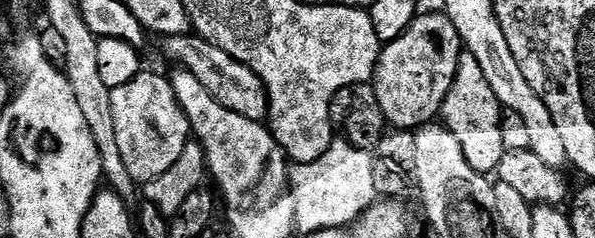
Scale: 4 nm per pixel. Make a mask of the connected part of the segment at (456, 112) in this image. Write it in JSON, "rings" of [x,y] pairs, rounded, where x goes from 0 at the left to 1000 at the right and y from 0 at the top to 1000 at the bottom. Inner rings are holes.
{"rings":[[[776,223],[770,248],[770,303],[763,315],[763,370],[750,399],[750,420],[743,433],[743,483],[750,496],[750,517],[756,529],[760,563],[770,580],[770,601],[776,613],[776,651],[783,664],[783,685],[797,718],[832,723],[837,681],[849,647],[849,618],[844,605],[844,492],[845,454],[837,424],[815,433],[810,420],[815,399],[810,378],[815,307],[810,298],[800,239],[788,223]],[[812,450],[818,450],[818,475],[810,471]]]}

